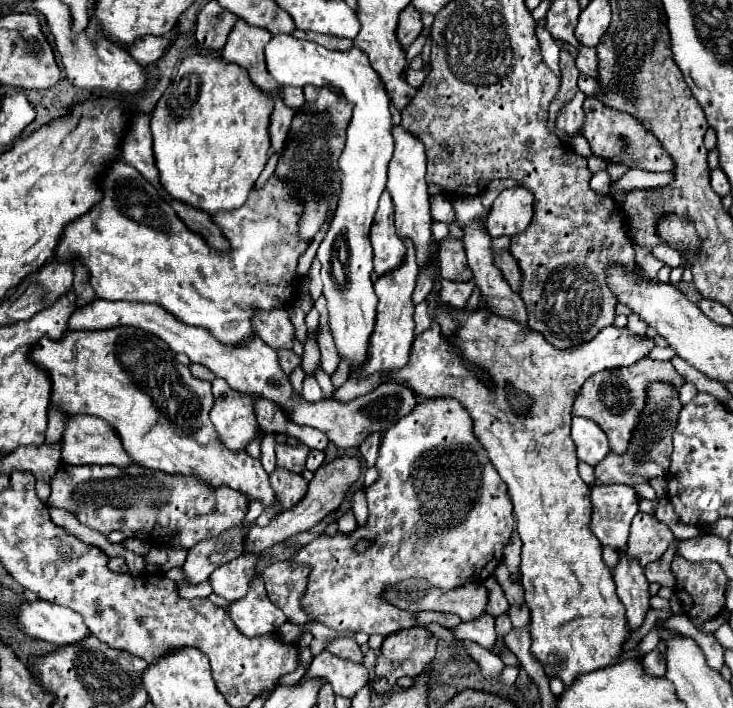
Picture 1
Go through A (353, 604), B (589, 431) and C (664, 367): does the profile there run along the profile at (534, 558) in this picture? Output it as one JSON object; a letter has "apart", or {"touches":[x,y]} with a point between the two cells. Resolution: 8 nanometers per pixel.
{"A":{"touches":[483,448]},"B":{"touches":[572,440]},"C":{"touches":[630,364]}}

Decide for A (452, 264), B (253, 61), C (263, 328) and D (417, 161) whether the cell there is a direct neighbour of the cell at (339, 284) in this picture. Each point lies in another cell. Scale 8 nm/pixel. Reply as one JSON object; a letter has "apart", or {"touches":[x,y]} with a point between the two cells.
{"A":"apart","B":{"touches":[266,66]},"C":"apart","D":{"touches":[391,156]}}

